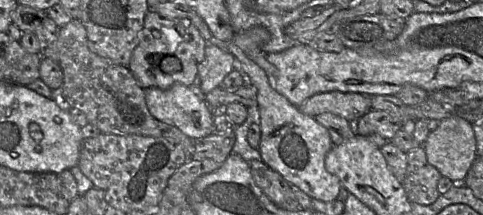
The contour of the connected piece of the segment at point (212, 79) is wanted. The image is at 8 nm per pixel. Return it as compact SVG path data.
M207 43L205 58L198 65L199 94L203 96L220 87L223 79L233 70L242 73L237 60L216 45Z

